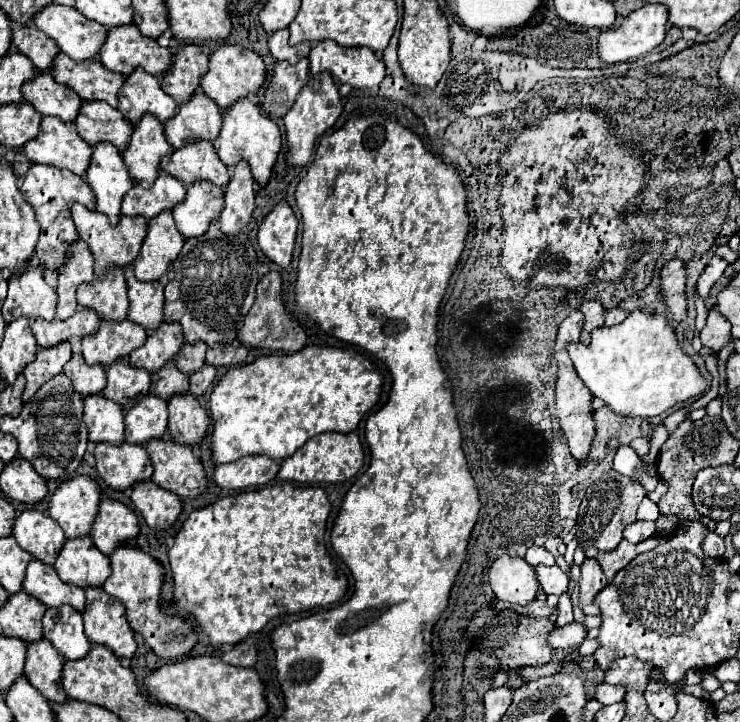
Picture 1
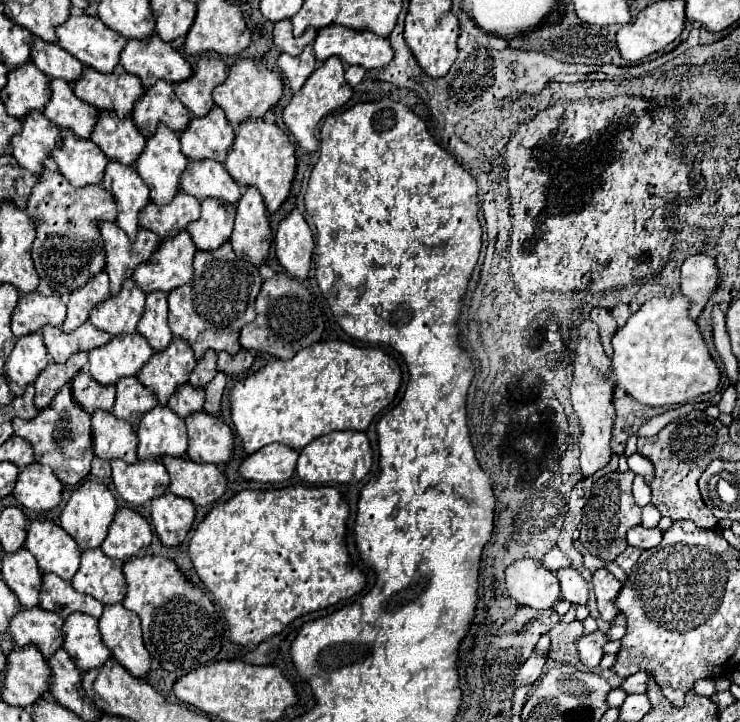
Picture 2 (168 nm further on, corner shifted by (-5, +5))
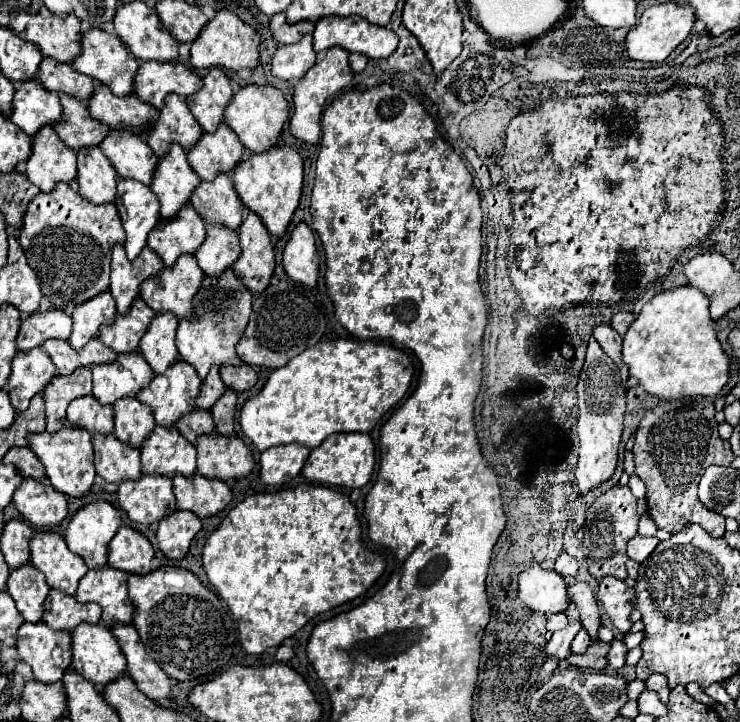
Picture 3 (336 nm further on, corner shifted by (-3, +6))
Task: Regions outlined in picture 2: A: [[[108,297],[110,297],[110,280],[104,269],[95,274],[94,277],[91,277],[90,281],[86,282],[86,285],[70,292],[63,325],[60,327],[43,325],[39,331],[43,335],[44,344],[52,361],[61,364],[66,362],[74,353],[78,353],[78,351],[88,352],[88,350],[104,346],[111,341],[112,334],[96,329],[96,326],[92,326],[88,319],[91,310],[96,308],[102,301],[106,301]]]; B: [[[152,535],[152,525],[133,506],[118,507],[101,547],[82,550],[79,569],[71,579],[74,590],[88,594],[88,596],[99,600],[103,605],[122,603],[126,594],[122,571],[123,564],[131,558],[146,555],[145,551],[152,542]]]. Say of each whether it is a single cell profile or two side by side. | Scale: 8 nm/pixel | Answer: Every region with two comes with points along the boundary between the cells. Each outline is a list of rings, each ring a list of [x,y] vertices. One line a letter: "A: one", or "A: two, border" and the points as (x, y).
A: two, border (88, 319), (70, 332), (64, 331), (60, 326)
B: two, border (100, 547), (109, 557), (117, 558), (123, 562)

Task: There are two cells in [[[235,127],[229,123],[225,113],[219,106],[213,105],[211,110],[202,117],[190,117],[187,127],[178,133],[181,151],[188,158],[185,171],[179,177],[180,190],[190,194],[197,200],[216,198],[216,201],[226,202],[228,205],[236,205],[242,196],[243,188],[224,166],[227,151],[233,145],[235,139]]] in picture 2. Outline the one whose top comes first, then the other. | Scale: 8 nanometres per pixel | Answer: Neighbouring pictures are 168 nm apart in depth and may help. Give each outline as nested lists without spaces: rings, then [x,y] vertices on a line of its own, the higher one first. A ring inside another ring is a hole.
[[[213,105],[205,116],[191,116],[187,127],[178,133],[181,151],[188,160],[210,158],[224,163],[235,139],[234,129],[223,110]]]
[[[210,158],[189,160],[179,177],[180,190],[197,200],[216,198],[216,201],[236,205],[243,188],[225,169],[224,163]]]

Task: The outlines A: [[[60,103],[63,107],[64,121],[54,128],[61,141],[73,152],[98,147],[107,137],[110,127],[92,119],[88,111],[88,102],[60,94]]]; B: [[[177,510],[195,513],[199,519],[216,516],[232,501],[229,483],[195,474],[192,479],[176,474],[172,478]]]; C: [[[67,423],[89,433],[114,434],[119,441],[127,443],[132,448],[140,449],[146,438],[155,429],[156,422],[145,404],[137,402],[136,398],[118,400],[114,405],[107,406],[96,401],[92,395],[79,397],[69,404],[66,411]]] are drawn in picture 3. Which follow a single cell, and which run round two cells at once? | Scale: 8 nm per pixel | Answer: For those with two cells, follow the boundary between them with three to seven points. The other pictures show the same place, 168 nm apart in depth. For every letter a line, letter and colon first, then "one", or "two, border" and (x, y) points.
A: one
B: one
C: two, border (112, 406), (113, 420), (114, 433)

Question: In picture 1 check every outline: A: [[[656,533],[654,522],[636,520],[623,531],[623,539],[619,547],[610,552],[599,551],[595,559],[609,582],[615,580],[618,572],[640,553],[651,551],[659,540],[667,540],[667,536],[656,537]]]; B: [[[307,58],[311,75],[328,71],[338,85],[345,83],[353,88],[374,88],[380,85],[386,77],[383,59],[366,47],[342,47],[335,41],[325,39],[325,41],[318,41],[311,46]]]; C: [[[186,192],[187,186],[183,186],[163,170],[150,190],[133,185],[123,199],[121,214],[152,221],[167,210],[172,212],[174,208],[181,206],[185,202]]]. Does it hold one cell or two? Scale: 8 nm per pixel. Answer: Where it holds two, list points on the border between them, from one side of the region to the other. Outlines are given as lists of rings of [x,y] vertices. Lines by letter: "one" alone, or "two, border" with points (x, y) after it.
A: two, border (655, 536), (652, 535), (636, 543), (623, 538)
B: one
C: one

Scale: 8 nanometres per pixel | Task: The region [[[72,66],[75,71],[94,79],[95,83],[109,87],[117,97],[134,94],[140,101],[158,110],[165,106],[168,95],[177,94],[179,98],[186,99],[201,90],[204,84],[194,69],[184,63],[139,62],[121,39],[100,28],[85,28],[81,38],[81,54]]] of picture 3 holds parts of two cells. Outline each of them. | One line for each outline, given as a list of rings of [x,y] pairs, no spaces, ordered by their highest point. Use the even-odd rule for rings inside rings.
[[[85,28],[81,38],[81,54],[73,61],[73,69],[91,77],[95,83],[103,84],[111,89],[117,97],[134,94],[134,80],[140,62],[116,35],[110,35],[100,28]]]
[[[158,61],[140,62],[134,80],[134,95],[140,101],[162,109],[165,98],[177,94],[179,98],[187,97],[202,89],[203,79],[194,72],[192,67],[184,63],[161,63]]]

